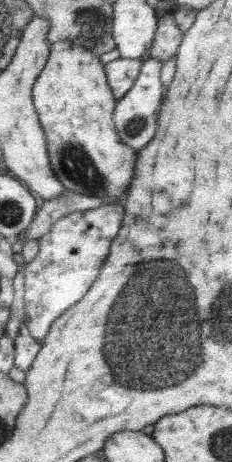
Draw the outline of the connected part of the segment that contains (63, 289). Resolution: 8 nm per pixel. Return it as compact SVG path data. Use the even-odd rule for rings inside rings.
M123 203L105 204L93 210L73 212L58 219L51 231L39 239L39 252L34 259L22 267L24 274L24 301L25 301L25 325L30 334L39 341L48 337L52 325L68 309L79 303L97 278L101 268L104 267L112 252L114 239L120 234L121 226L124 225L126 209Z

